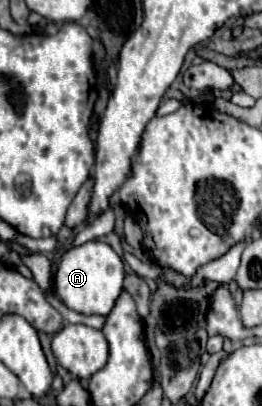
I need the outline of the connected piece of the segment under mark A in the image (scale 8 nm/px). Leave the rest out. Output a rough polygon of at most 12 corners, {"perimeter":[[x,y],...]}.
{"perimeter":[[101,241],[63,253],[59,299],[107,315],[123,291],[123,259]]}

